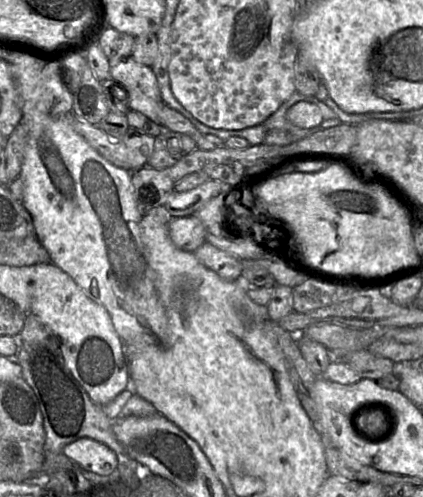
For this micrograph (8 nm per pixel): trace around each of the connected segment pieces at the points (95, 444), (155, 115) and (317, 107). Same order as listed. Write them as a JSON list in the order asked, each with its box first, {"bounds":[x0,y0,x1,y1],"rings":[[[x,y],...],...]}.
[{"bounds":[63,438,118,476],"rings":[[[80,438],[63,449],[63,454],[82,469],[101,476],[116,475],[118,459],[107,445],[90,438]]]},{"bounds":[110,56,163,125],"rings":[[[131,56],[111,66],[110,78],[126,89],[130,110],[140,112],[161,125],[160,105],[163,101],[151,67],[137,63]]]},{"bounds":[286,101,336,130],"rings":[[[324,101],[298,102],[286,112],[287,120],[293,125],[307,130],[319,130],[323,120],[336,118],[336,113]]]}]

